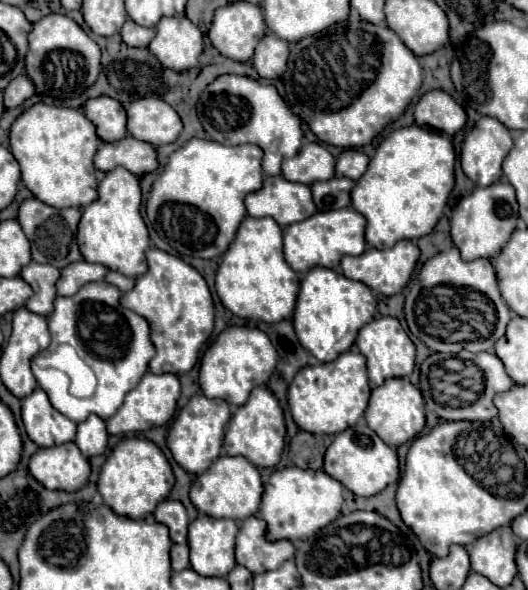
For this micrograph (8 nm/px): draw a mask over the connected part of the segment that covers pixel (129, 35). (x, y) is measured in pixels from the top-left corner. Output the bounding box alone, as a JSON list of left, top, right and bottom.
[121,19,155,47]

